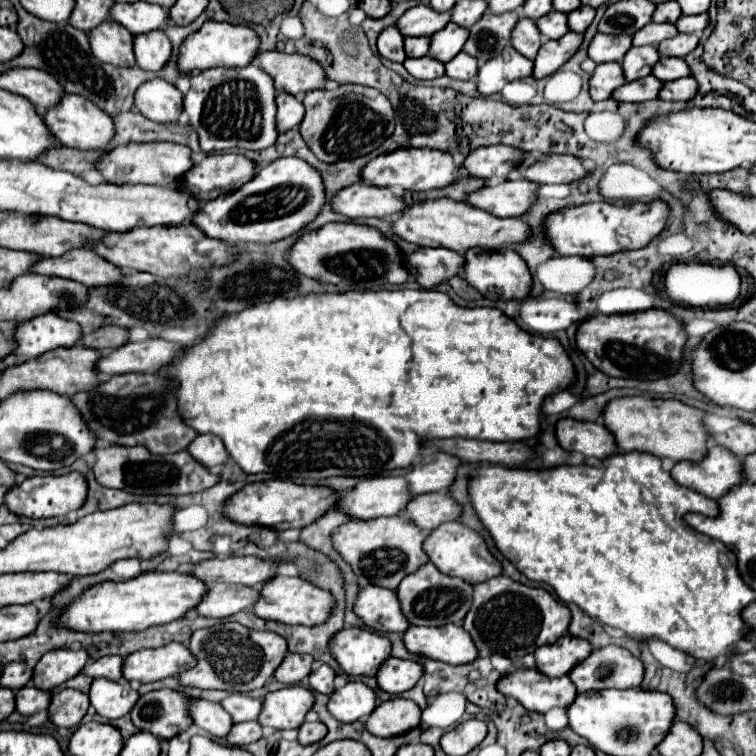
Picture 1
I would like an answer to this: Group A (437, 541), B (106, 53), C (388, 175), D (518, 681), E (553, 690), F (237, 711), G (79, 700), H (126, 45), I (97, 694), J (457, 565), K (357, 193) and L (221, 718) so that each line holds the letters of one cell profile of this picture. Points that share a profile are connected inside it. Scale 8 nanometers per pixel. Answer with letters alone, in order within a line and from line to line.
A J
B H
C
D E
F
G
I
K
L

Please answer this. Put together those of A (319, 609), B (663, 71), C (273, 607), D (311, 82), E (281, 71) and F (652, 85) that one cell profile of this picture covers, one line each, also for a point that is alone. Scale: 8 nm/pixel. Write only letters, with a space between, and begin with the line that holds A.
A C
B
D E
F

